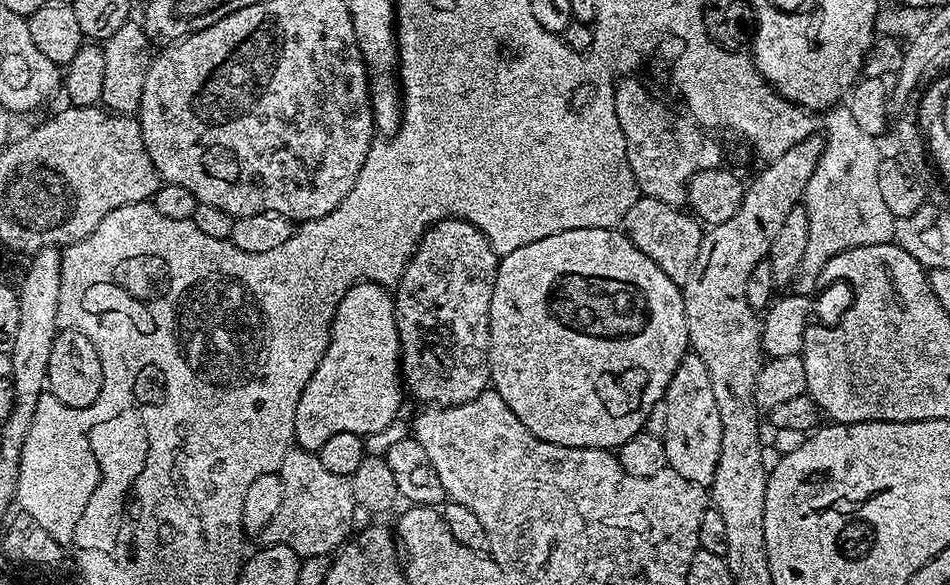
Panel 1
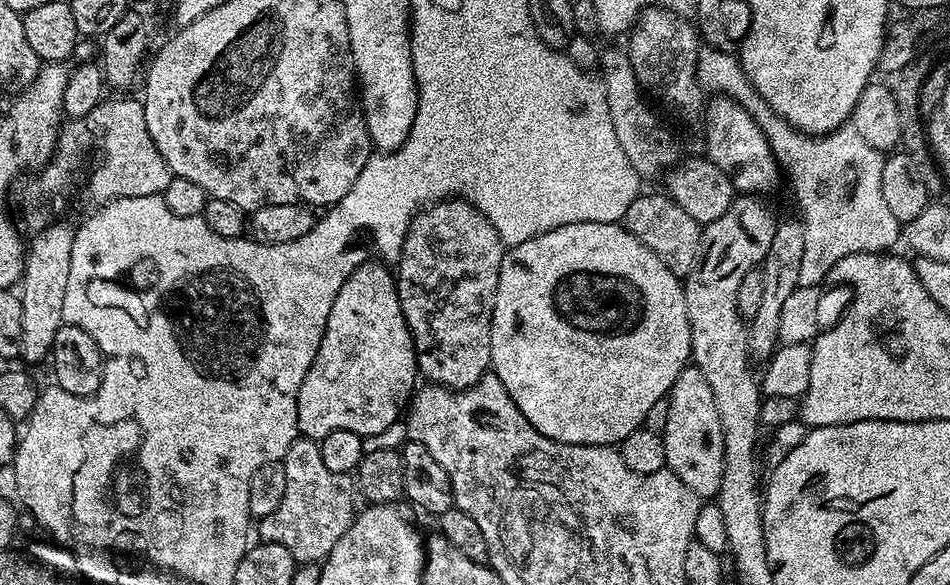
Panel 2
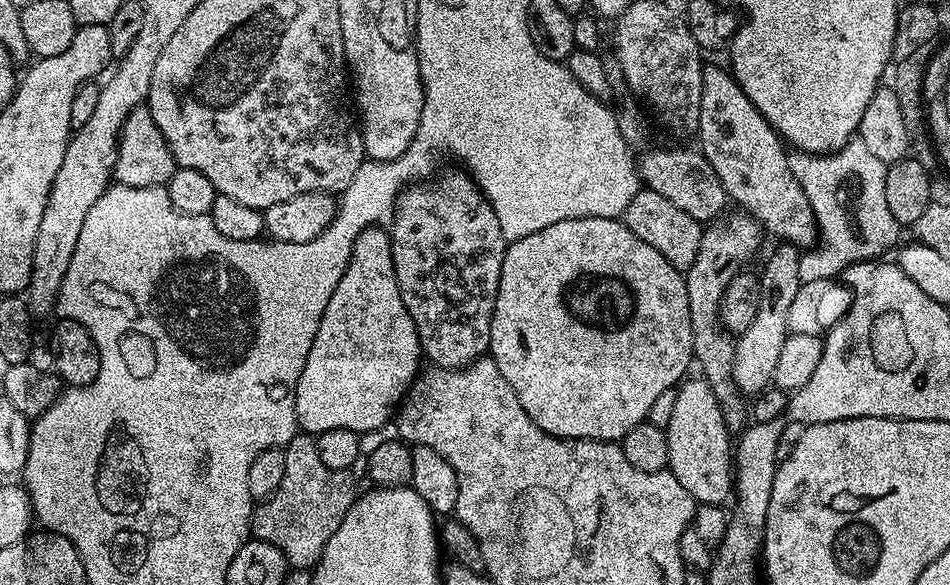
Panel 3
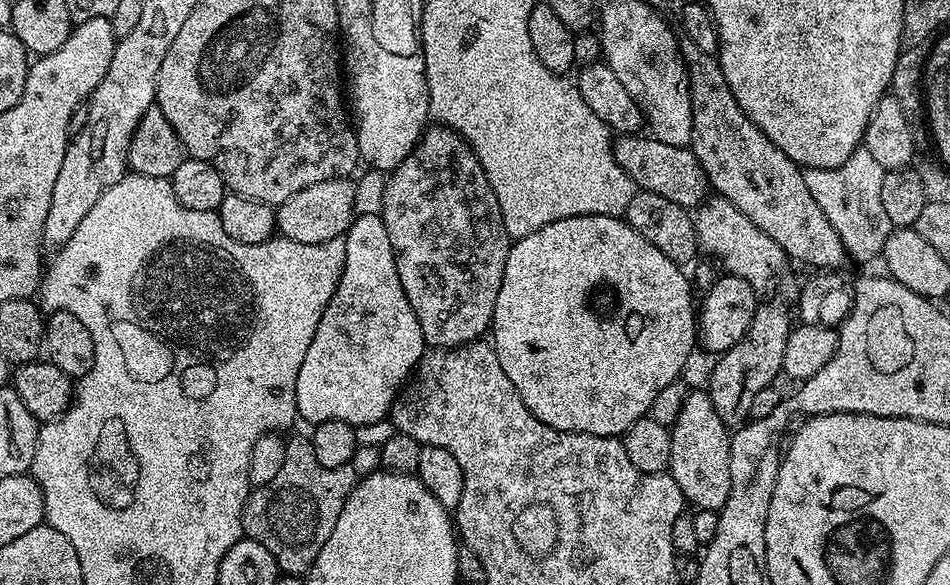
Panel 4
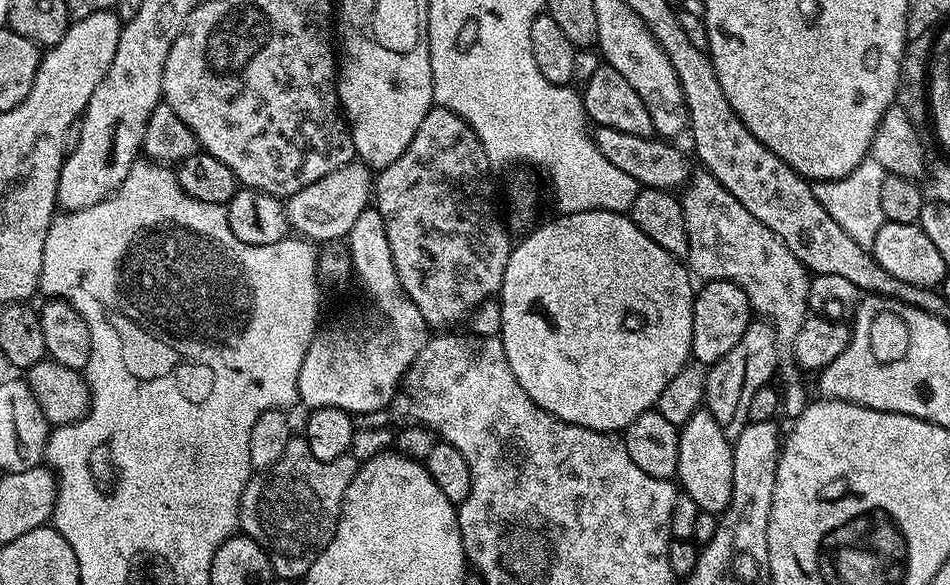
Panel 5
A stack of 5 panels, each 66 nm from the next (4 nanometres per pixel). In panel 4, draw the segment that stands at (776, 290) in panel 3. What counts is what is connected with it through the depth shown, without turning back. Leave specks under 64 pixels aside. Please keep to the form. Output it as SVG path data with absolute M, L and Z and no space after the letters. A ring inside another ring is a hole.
M768 300L765 302L765 304L764 301L757 303L756 313L754 314L754 322L750 322L750 330L746 330L746 334L742 334L740 341L738 341L729 352L723 353L723 355L717 359L720 361L718 361L717 364L713 366L712 377L709 378L708 385L706 385L707 394L708 397L714 402L714 410L718 410L718 418L722 418L722 422L730 430L739 428L741 424L745 423L745 421L749 419L748 411L750 410L750 401L753 400L754 394L758 394L758 390L762 390L763 388L771 388L777 383L776 375L779 377L782 372L782 354L786 354L786 338L791 334L793 327L793 321L788 321L787 310L784 309L778 301Z

